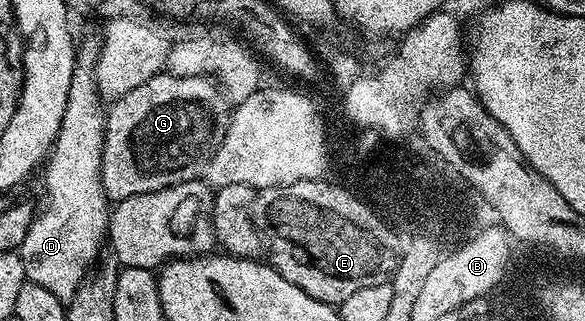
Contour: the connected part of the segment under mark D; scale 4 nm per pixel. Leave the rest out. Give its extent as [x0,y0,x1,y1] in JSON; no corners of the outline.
[18,68,110,300]

